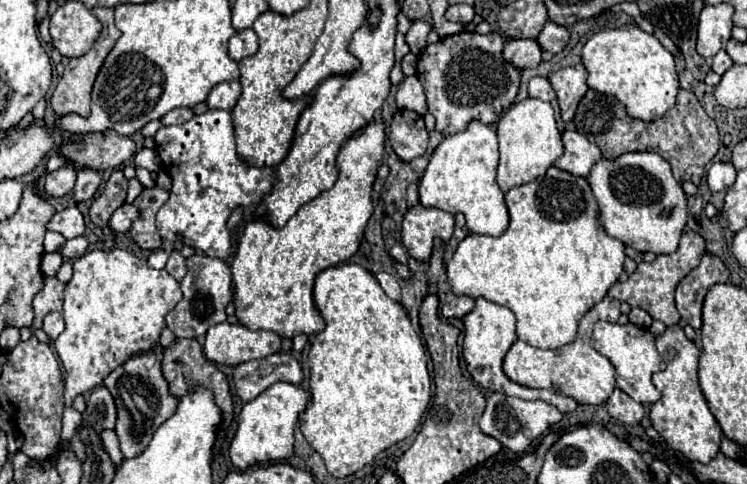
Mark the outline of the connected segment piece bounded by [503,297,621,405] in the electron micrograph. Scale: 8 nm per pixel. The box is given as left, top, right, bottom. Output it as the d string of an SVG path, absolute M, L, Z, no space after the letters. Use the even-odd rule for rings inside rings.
M605 297L603 301L599 301L593 309L589 309L583 315L583 319L579 321L579 335L569 345L563 345L563 347L553 351L553 349L531 347L525 341L515 341L511 345L511 349L507 351L505 359L503 359L505 375L519 385L535 387L535 389L549 389L549 391L567 395L581 405L601 405L601 403L605 403L615 389L615 369L605 355L597 353L591 347L591 329L599 319L617 321L619 315L621 315L619 301L611 299L611 297Z

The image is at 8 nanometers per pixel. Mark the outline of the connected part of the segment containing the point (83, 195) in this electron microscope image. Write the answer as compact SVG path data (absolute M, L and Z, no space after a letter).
M93 169L79 171L75 187L73 187L73 201L77 201L77 203L89 201L95 195L99 183L101 183L101 173L99 171L93 171Z

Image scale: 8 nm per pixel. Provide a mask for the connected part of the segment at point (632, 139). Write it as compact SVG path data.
M685 89L679 91L677 103L661 119L651 123L629 117L615 97L597 91L587 91L577 107L573 123L581 135L585 135L591 143L601 149L605 159L615 159L629 151L657 151L671 165L673 177L679 183L693 181L695 185L699 185L705 165L719 151L719 133L715 121L707 117L695 93Z

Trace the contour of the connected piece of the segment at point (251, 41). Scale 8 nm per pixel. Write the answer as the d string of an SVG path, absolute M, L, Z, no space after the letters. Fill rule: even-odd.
M243 29L237 31L231 39L229 39L229 57L233 61L241 61L243 57L253 55L259 49L259 41L253 29Z

